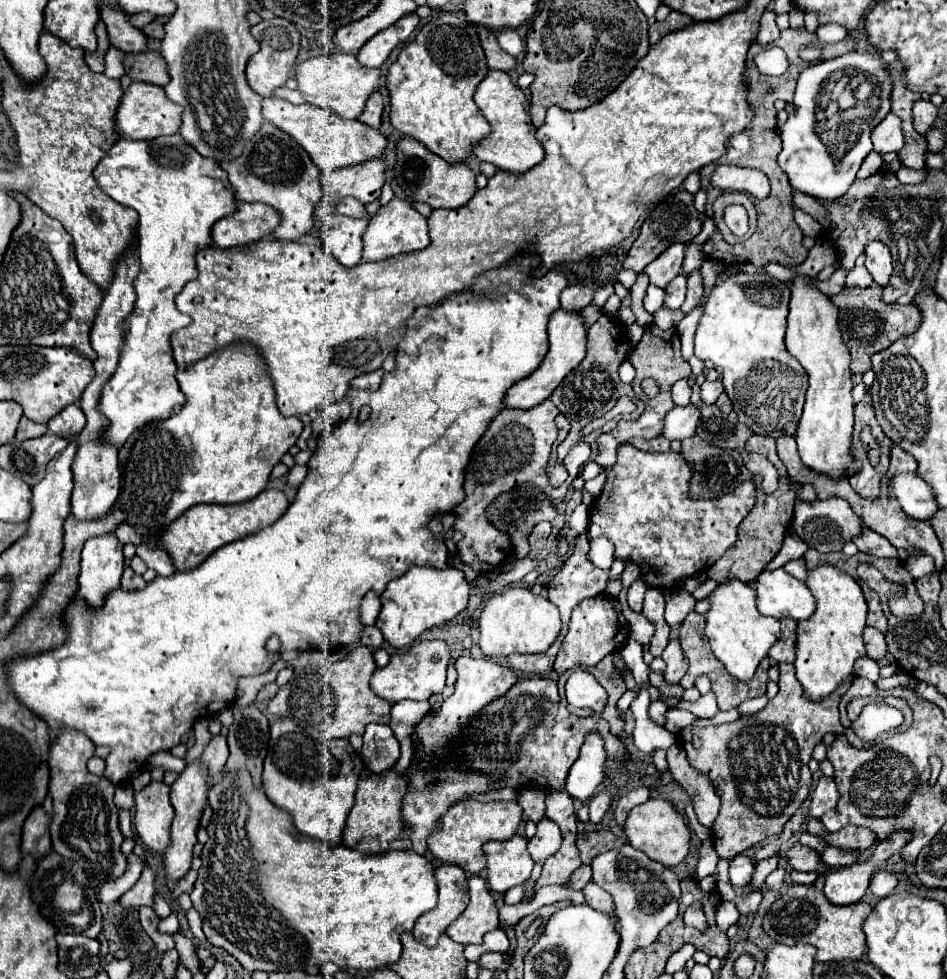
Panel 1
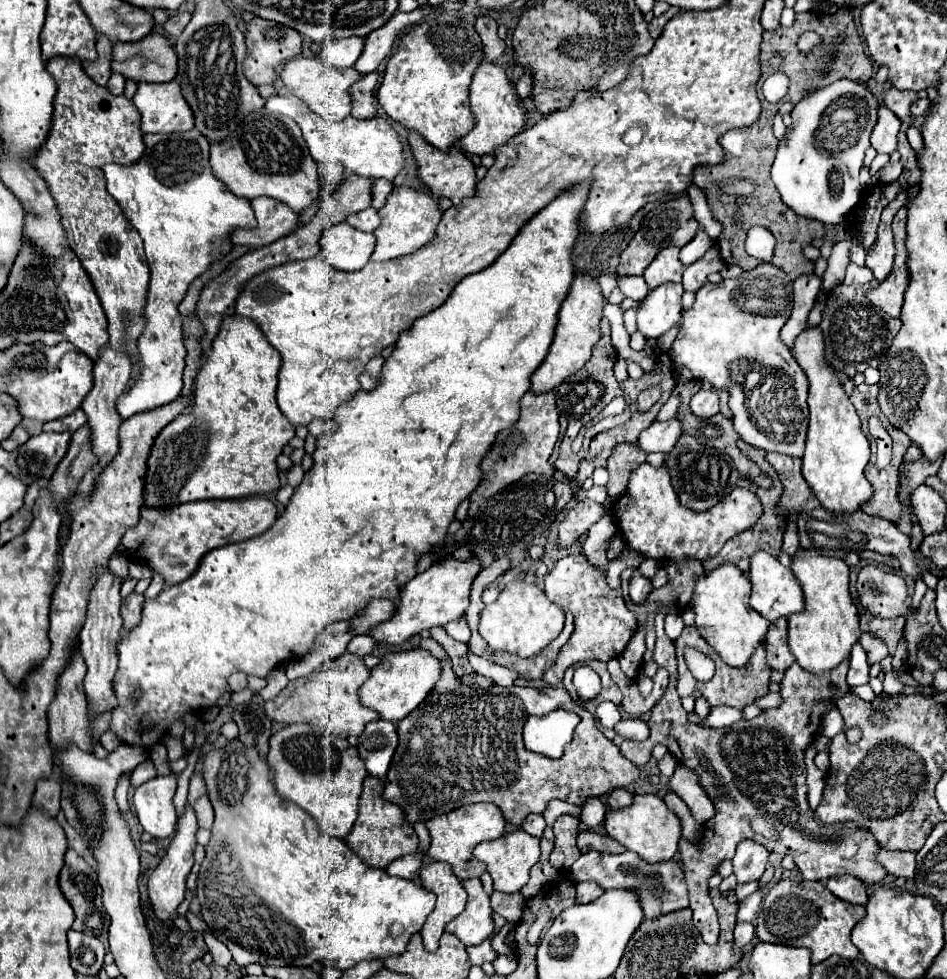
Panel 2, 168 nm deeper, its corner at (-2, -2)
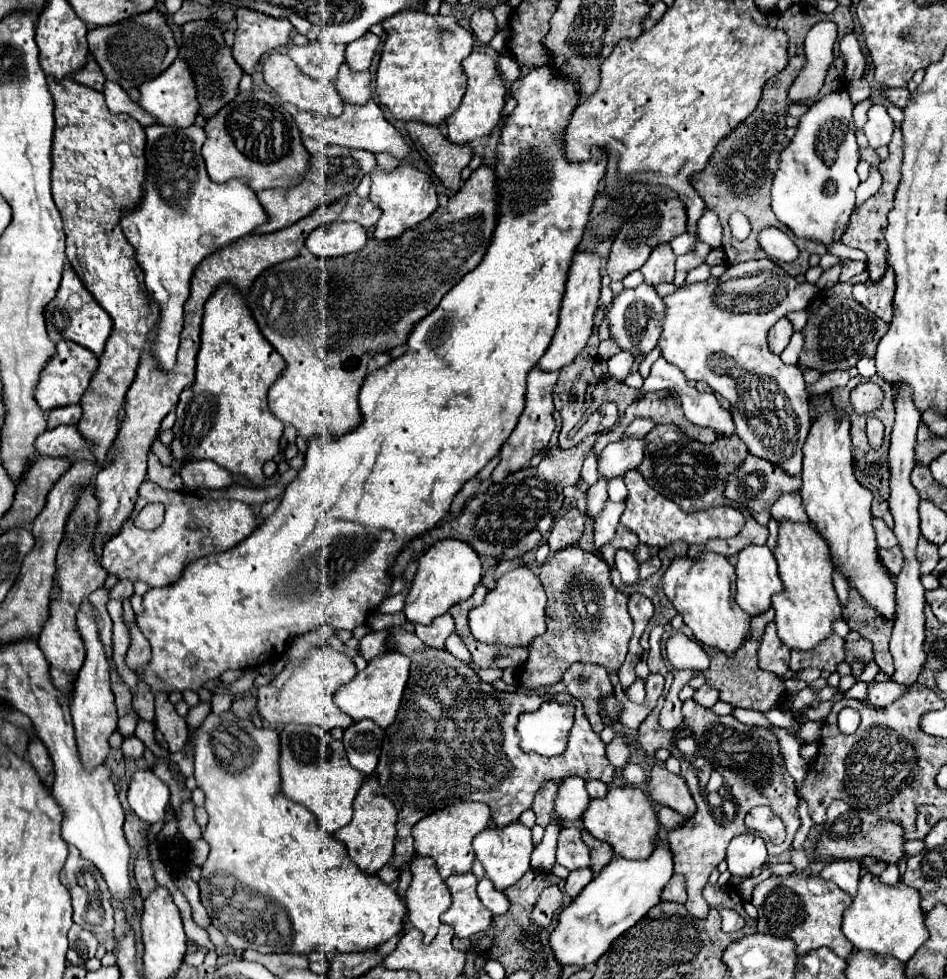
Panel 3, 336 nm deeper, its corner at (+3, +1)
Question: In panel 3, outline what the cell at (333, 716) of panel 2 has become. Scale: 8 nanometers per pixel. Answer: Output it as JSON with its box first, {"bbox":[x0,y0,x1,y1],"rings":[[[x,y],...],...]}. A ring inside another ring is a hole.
{"bbox":[258,647,358,731],"rings":[[[316,647],[298,665],[306,665],[306,669],[294,667],[290,677],[280,687],[280,691],[268,703],[266,703],[266,699],[264,699],[264,703],[260,703],[260,705],[264,705],[258,709],[262,719],[266,719],[270,725],[300,723],[300,725],[318,725],[326,731],[330,731],[334,727],[342,727],[342,729],[350,727],[352,719],[344,711],[338,709],[338,705],[334,703],[332,697],[334,697],[336,689],[340,689],[342,685],[352,681],[354,675],[358,673],[354,661],[344,653]]]}

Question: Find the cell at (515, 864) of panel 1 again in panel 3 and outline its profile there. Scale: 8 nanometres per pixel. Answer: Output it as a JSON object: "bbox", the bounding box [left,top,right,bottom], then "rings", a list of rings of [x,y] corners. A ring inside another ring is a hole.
{"bbox":[472,821,534,891],"rings":[[[512,821],[512,825],[506,827],[488,827],[474,837],[472,845],[474,845],[476,859],[484,865],[486,875],[490,877],[494,889],[498,891],[512,887],[530,869],[530,853],[534,849],[532,837],[530,837],[530,829],[524,827],[520,821]]]}

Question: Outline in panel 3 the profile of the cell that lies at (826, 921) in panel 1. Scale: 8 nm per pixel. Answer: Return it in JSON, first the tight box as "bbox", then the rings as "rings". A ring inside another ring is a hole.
{"bbox":[752,873,852,959],"rings":[[[794,873],[774,875],[754,887],[752,905],[758,909],[758,931],[774,937],[788,937],[796,943],[796,953],[806,955],[812,949],[828,947],[838,957],[848,959],[852,953],[850,941],[842,935],[842,913],[852,903],[852,897],[840,887],[822,877]]]}

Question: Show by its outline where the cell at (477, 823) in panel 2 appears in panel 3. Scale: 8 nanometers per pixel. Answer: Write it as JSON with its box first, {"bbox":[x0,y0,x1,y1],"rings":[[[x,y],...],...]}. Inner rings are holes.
{"bbox":[412,801,490,879],"rings":[[[460,801],[446,805],[444,809],[424,817],[412,827],[412,837],[414,837],[414,849],[418,855],[432,857],[436,863],[436,869],[442,879],[454,875],[454,873],[468,873],[474,861],[474,851],[472,851],[472,839],[484,831],[490,823],[490,809],[488,805],[482,803],[472,803],[472,801]]]}

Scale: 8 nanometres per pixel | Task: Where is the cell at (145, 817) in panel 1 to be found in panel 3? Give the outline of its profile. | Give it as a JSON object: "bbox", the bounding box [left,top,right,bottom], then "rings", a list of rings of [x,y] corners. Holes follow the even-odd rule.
{"bbox":[128,769,170,825],"rings":[[[142,769],[132,775],[128,787],[128,803],[130,809],[148,825],[164,819],[168,799],[170,799],[168,785],[162,783],[150,769]]]}

